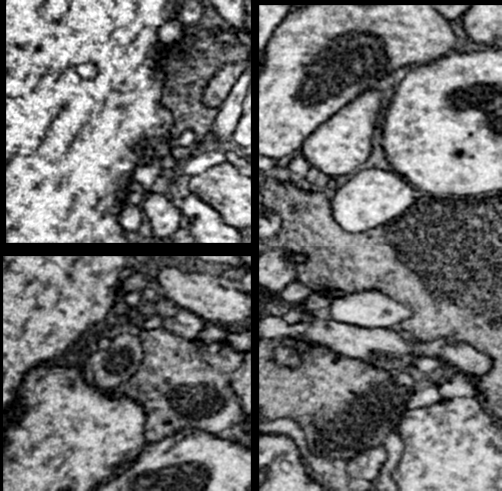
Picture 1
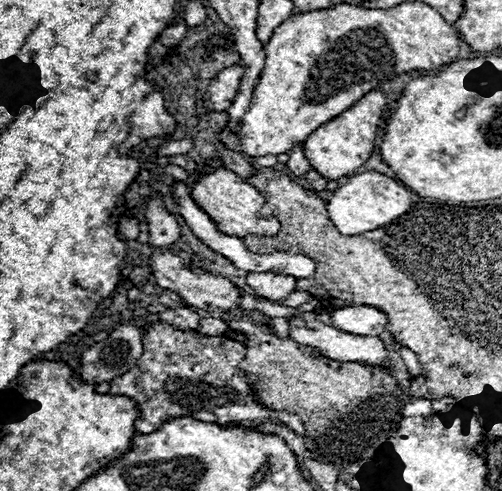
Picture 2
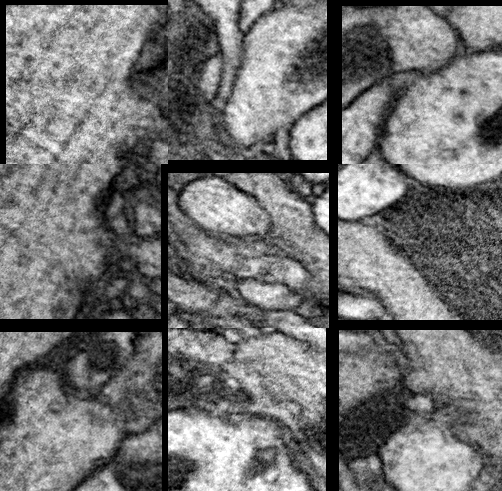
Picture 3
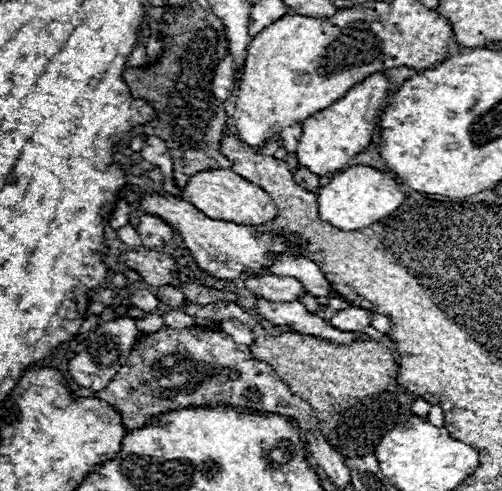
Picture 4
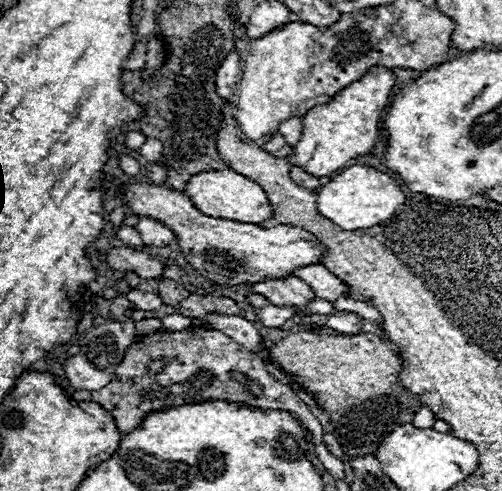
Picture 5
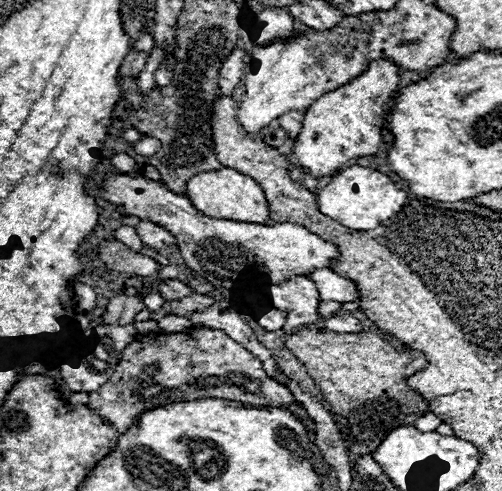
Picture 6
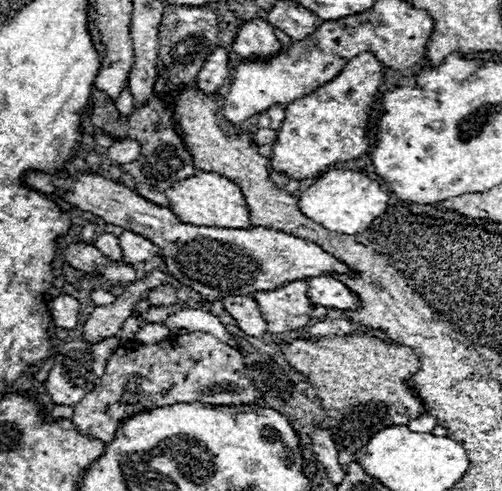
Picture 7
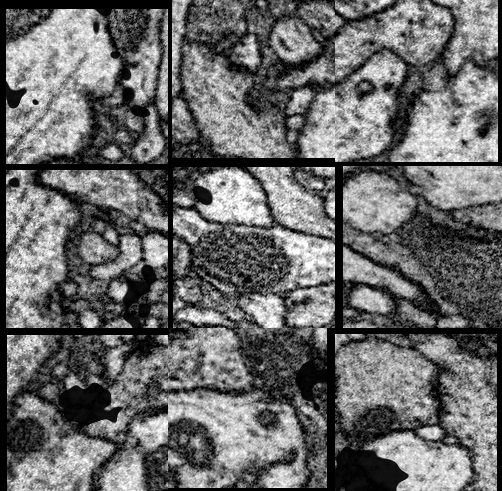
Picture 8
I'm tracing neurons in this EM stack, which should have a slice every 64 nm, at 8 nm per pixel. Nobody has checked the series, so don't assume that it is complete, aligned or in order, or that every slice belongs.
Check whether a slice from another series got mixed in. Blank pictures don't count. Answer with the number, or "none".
none

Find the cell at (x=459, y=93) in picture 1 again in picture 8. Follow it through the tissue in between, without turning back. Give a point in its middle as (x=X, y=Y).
(x=475, y=141)

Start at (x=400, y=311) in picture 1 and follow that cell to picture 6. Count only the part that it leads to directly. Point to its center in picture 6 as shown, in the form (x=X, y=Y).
(x=338, y=324)

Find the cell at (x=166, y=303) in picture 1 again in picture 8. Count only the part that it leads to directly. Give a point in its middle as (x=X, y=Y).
(x=189, y=289)

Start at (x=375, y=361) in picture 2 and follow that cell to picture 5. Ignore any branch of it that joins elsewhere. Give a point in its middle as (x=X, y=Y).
(x=272, y=317)

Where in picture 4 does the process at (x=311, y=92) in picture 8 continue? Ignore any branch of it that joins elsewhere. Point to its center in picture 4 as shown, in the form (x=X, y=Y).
(x=291, y=137)

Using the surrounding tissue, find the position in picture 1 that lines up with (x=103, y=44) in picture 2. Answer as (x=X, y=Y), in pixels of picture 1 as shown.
(x=99, y=40)

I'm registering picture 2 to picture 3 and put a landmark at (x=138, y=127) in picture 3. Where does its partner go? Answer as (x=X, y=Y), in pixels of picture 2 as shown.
(x=141, y=124)

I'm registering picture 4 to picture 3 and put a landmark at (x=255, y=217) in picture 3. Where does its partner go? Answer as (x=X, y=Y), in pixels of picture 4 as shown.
(x=262, y=208)

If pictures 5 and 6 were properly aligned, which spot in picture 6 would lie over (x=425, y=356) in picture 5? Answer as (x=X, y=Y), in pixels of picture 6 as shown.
(x=425, y=356)

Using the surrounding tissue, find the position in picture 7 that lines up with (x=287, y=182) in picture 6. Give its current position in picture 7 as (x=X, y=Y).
(x=268, y=186)

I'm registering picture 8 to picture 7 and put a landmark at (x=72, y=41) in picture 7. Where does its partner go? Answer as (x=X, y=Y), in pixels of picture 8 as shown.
(x=100, y=39)

